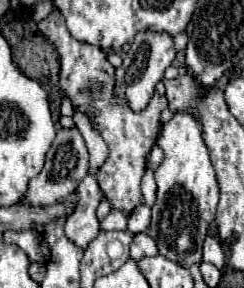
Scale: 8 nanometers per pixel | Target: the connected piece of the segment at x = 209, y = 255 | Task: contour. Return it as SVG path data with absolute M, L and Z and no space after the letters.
M211 236L205 238L205 244L203 244L203 260L215 264L217 268L223 268L223 264L225 264L225 250L223 250L223 246L221 246L219 240L215 240Z

